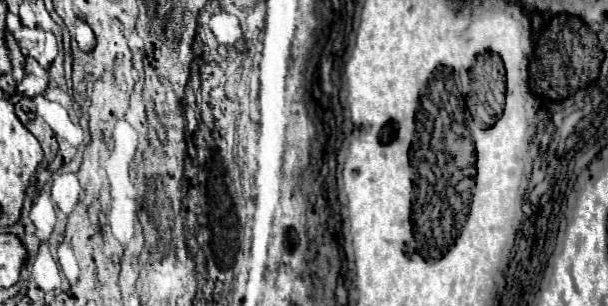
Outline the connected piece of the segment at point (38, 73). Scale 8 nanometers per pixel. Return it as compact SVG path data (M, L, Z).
M27 57L25 61L25 77L23 77L23 83L19 83L17 87L17 93L23 95L23 97L35 97L35 95L41 95L45 89L47 89L47 71L31 57Z

